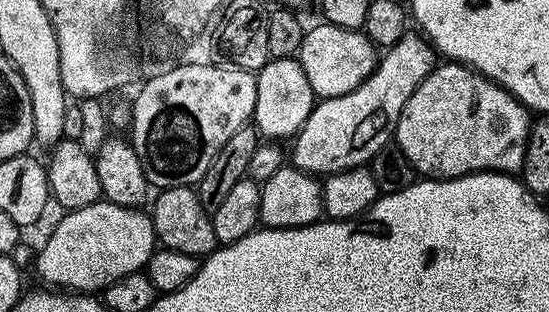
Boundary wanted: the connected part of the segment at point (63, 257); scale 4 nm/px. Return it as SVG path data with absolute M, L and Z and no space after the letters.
M100 199L89 207L64 212L62 216L35 257L35 273L47 284L44 286L54 287L59 291L95 295L109 288L123 276L140 272L157 249L154 225L142 208L130 209Z

